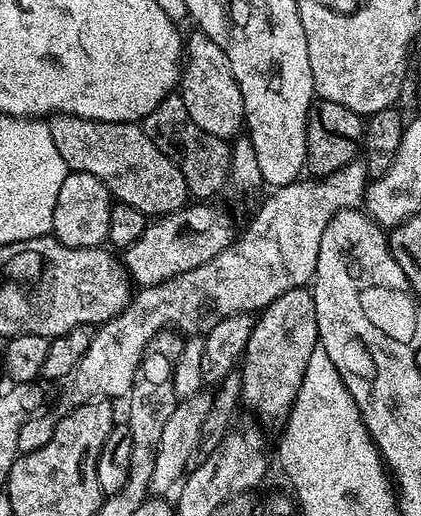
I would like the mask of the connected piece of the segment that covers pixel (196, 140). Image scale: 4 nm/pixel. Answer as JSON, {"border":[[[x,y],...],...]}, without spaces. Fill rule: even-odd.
{"border":[[[172,94],[166,96],[159,105],[156,106],[141,122],[144,134],[149,138],[149,142],[153,142],[153,146],[157,146],[157,150],[161,150],[161,154],[165,154],[175,163],[181,170],[181,174],[187,183],[187,191],[196,201],[210,201],[210,196],[215,196],[223,188],[223,183],[228,183],[231,175],[231,144],[224,137],[209,134],[209,130],[201,130],[201,126],[197,126],[197,122],[193,122],[193,118],[189,118],[189,110],[185,110],[185,102],[182,95]]]}

